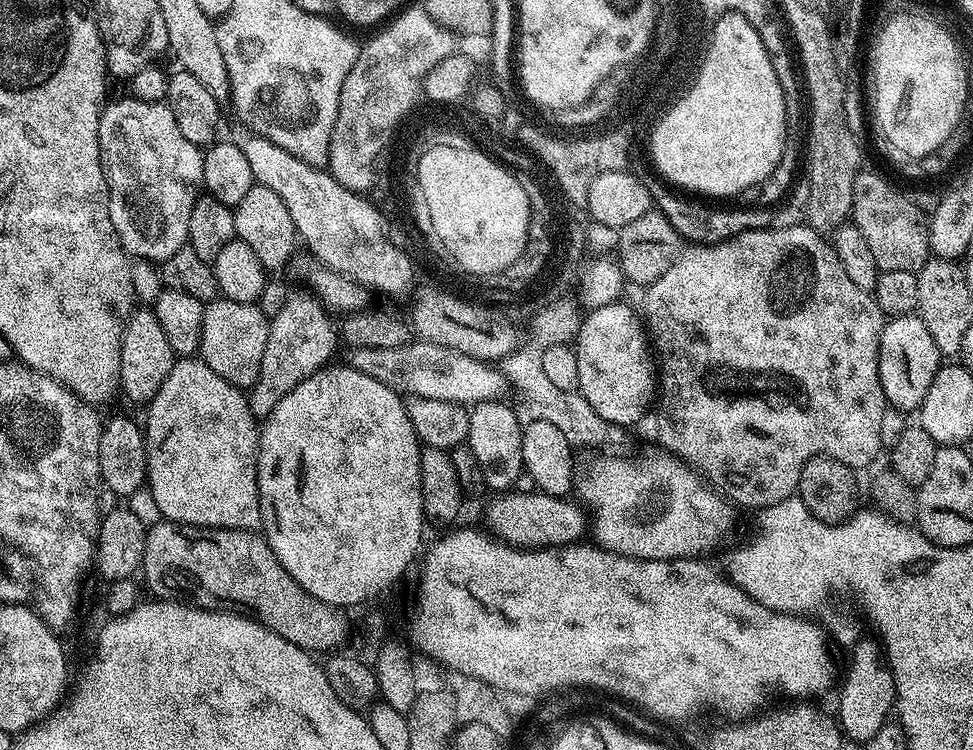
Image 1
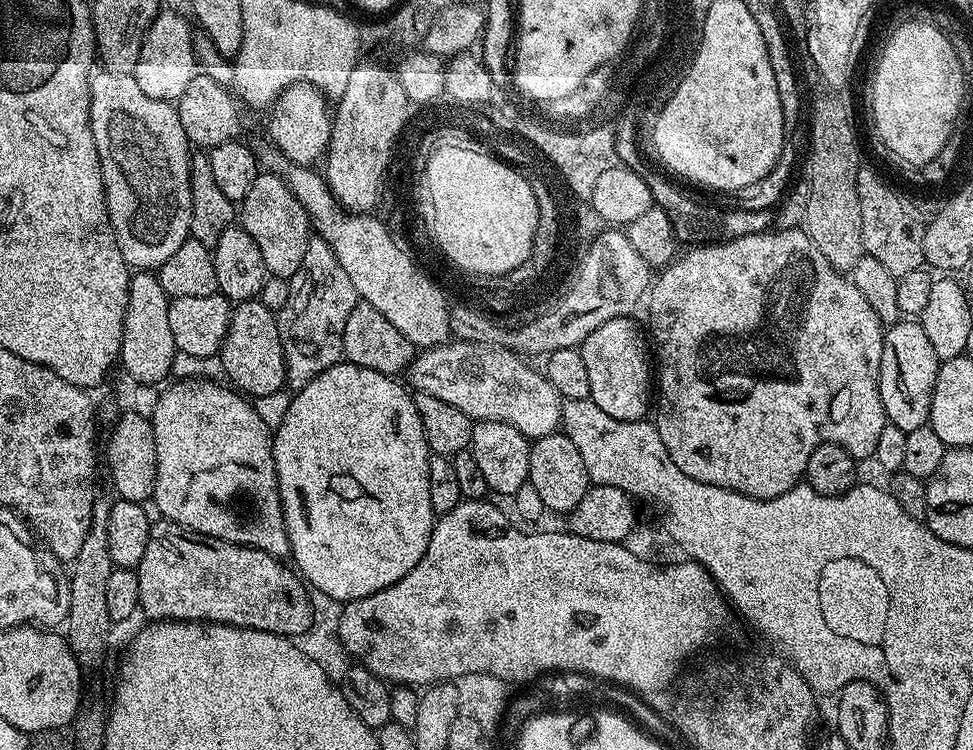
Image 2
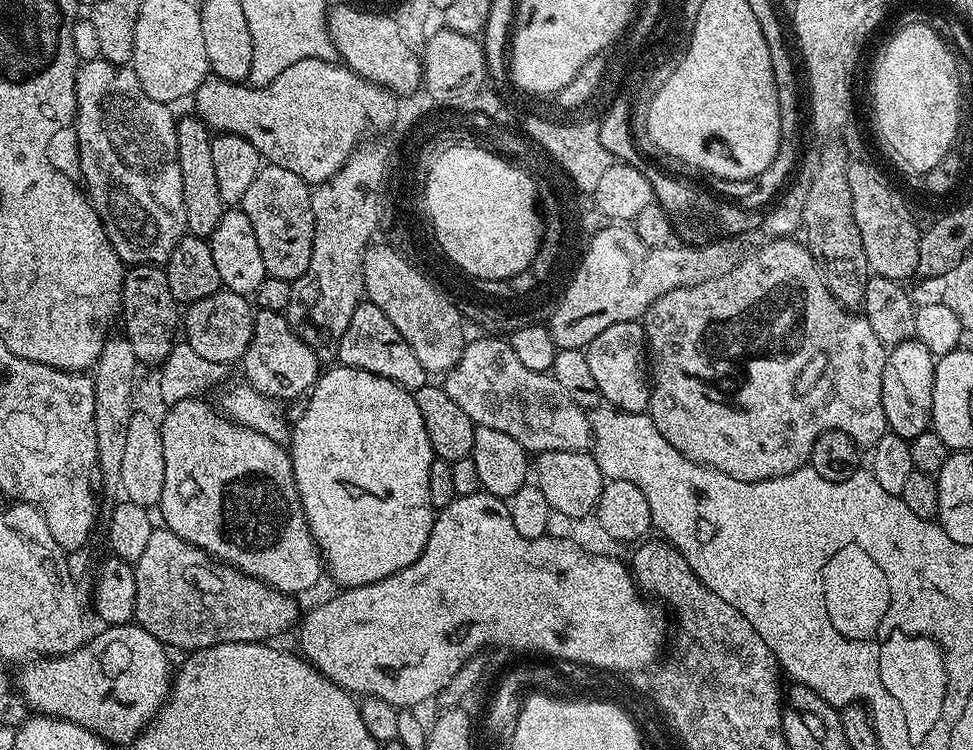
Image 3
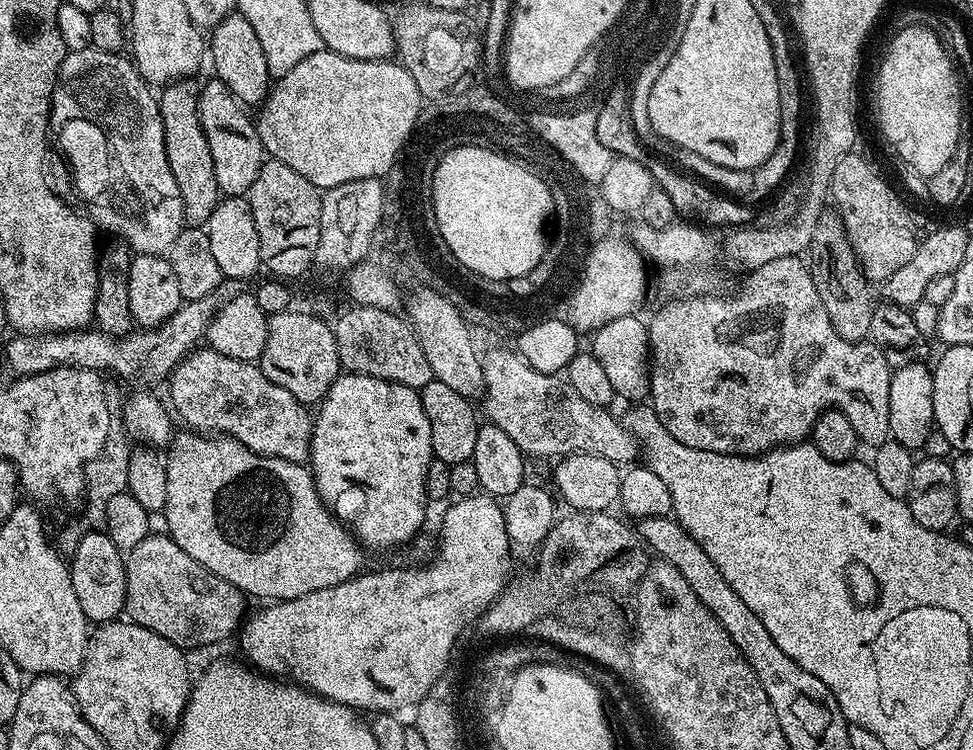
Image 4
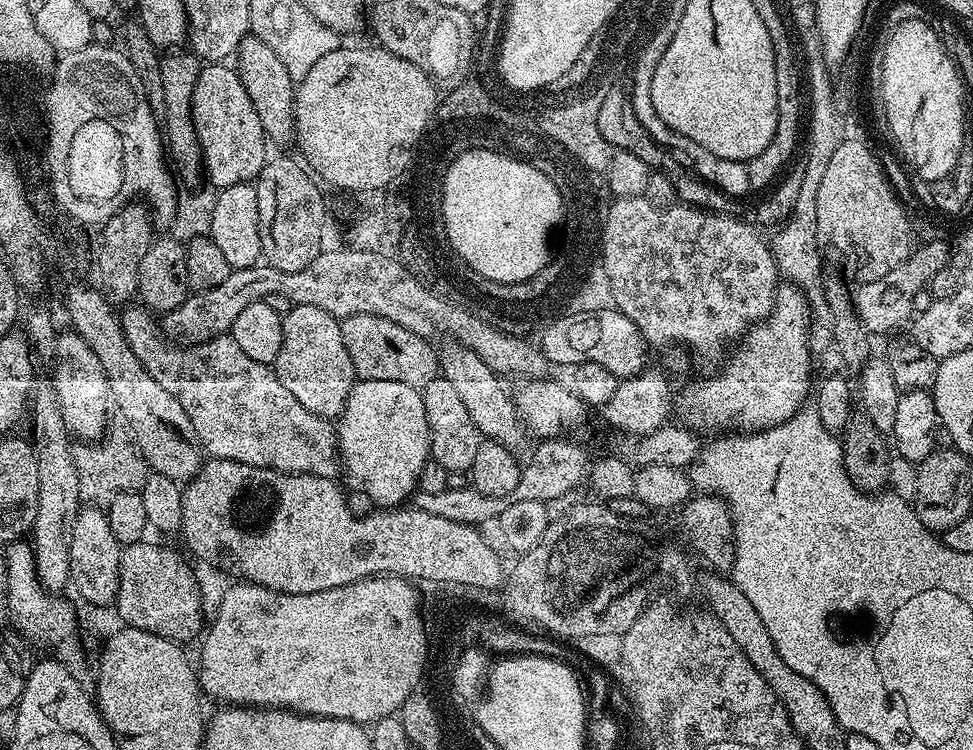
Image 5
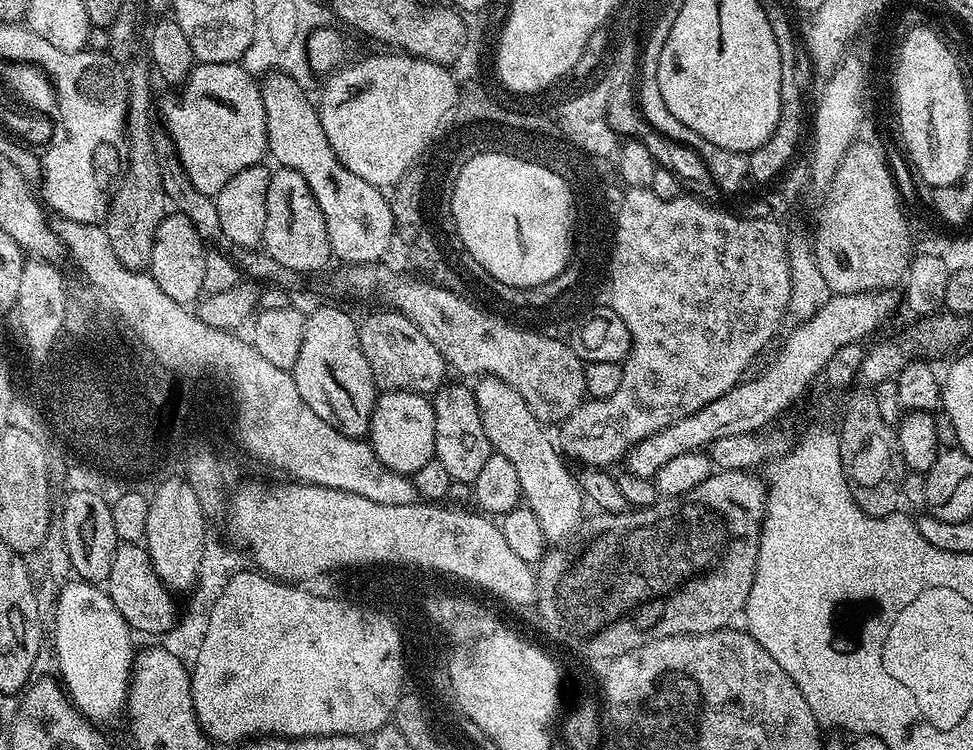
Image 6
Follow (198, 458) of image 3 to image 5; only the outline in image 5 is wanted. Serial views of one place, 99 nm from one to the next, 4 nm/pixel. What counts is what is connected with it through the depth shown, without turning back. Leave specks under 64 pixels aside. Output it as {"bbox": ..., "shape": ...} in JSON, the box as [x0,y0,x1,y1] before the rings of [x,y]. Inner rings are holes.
{"bbox":[182,459,506,594],"shape":[[[209,459],[201,463],[200,471],[187,481],[183,489],[182,498],[182,537],[188,543],[188,548],[200,560],[221,568],[224,572],[236,576],[237,581],[266,586],[275,592],[282,594],[314,594],[331,588],[347,588],[356,580],[364,580],[368,577],[379,578],[392,576],[395,578],[407,578],[408,576],[422,576],[426,581],[434,585],[459,585],[468,588],[496,588],[499,589],[506,580],[506,564],[500,561],[500,556],[488,545],[488,540],[483,536],[479,527],[463,524],[462,522],[449,522],[447,518],[438,518],[438,514],[426,514],[426,510],[418,510],[415,506],[398,506],[393,510],[372,510],[369,516],[355,516],[348,500],[344,497],[342,489],[336,485],[335,479],[327,476],[307,476],[306,474],[294,474],[293,472],[279,472],[269,468],[258,466],[246,466],[242,462],[232,460]]]}

